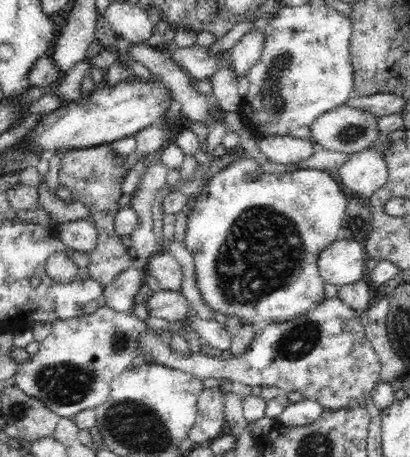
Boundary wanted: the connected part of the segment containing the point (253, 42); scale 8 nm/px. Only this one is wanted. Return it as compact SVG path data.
M263 31L246 32L246 34L228 50L231 69L237 77L246 76L258 62L264 46Z

